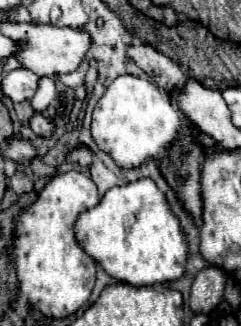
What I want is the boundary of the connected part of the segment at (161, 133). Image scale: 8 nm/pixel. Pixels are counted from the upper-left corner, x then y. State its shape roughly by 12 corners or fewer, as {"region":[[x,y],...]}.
{"region":[[146,75],[114,79],[92,139],[120,167],[162,155],[182,121]]}

